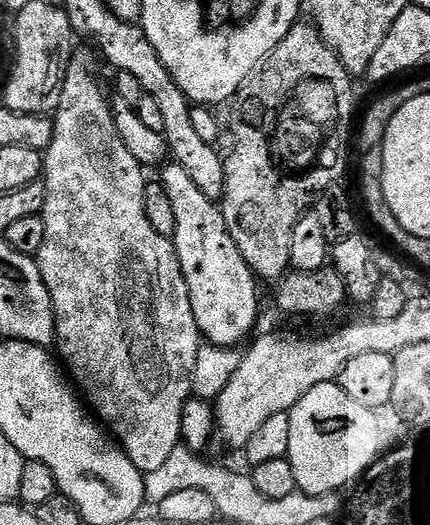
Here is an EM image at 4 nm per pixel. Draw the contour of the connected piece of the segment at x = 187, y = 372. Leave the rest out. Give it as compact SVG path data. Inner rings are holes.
M76 55L67 67L67 77L61 90L61 102L53 113L53 119L55 130L51 145L45 149L41 177L47 186L47 197L41 213L45 222L45 246L41 246L37 263L41 270L41 278L49 290L49 298L53 302L55 338L57 349L59 348L60 352L58 355L61 360L61 355L63 355L62 363L65 365L70 379L77 385L78 391L82 393L86 403L93 409L94 415L104 425L109 426L110 435L114 437L126 456L131 459L133 466L137 466L139 472L146 474L160 469L168 461L169 454L173 453L174 448L181 444L183 411L187 401L193 396L191 375L197 366L201 337L189 302L189 286L185 282L185 274L181 274L181 262L175 249L174 239L157 234L157 230L153 230L153 222L149 222L149 214L145 206L149 180L148 177L143 177L144 165L139 164L137 158L133 158L133 154L129 154L125 142L121 142L121 134L117 134L115 125L112 101L110 99L107 101L107 96L103 93L103 88L99 85L99 80L95 77L90 62L83 56Z

